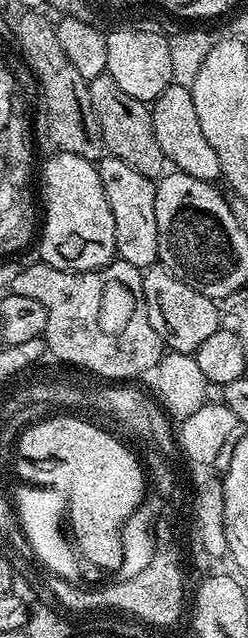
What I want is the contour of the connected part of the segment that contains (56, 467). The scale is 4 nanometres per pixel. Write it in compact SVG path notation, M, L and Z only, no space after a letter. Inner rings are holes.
M58 418L42 419L27 428L18 438L17 452L31 460L25 471L31 472L35 480L47 480L44 486L63 488L63 493L68 496L71 504L69 528L82 559L99 568L123 568L123 528L145 497L145 487L137 480L137 469L133 462L129 462L129 454L121 454L121 449L113 446L112 440L105 439L103 428L95 432L88 430L84 422L74 424L73 421L61 422Z

